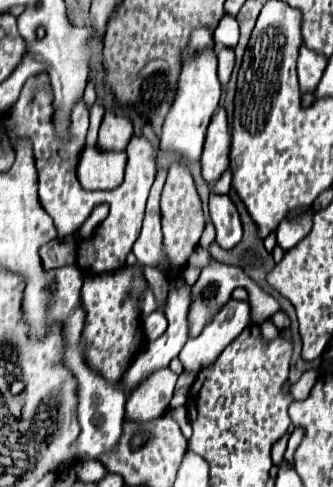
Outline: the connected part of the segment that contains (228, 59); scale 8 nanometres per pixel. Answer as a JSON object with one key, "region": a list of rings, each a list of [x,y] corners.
{"region":[[[221,47],[219,49],[219,79],[221,79],[221,85],[227,85],[227,81],[231,77],[231,71],[233,71],[233,65],[235,65],[233,49]]]}

